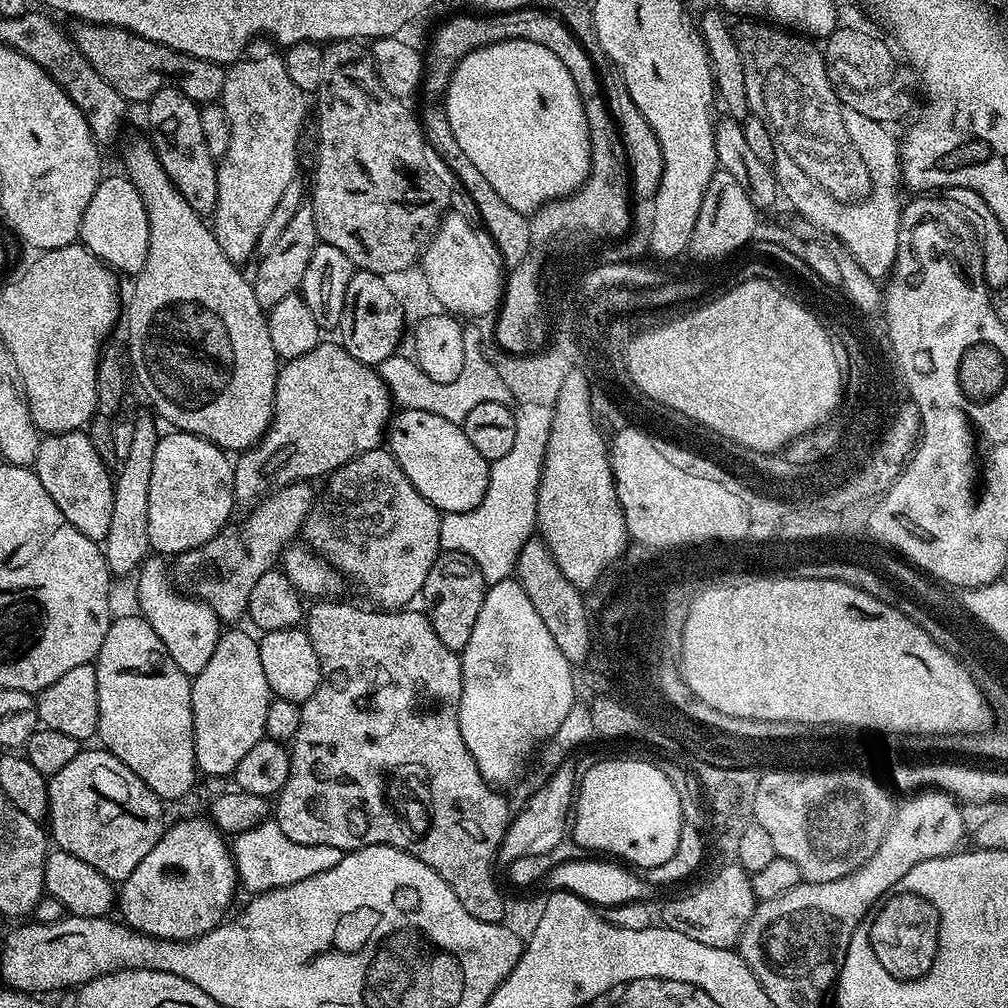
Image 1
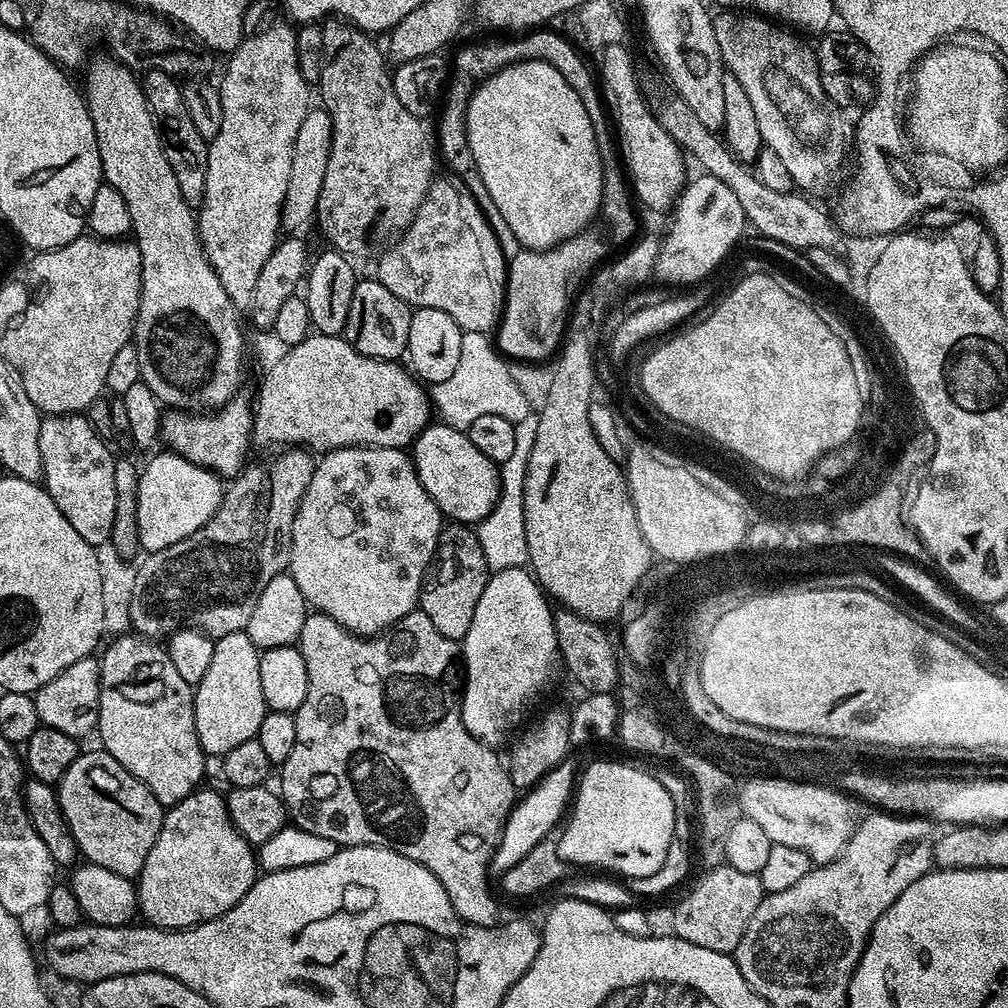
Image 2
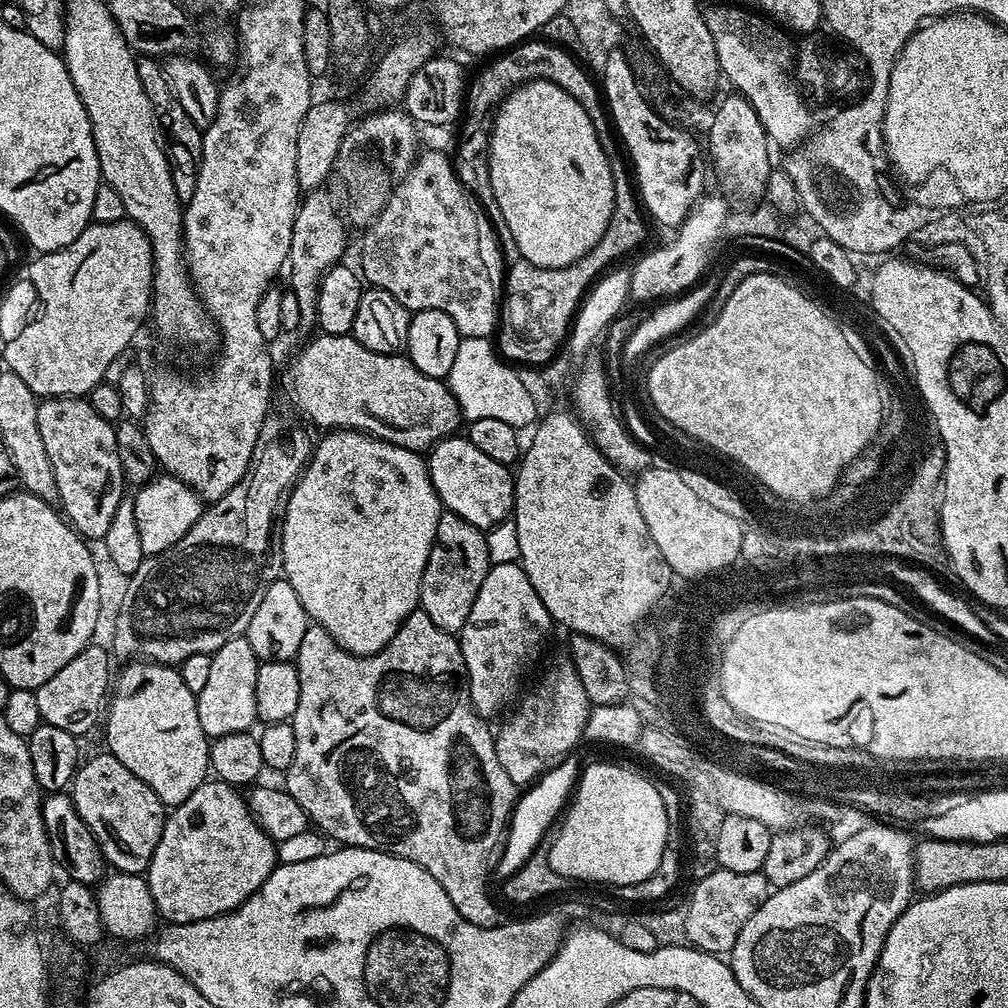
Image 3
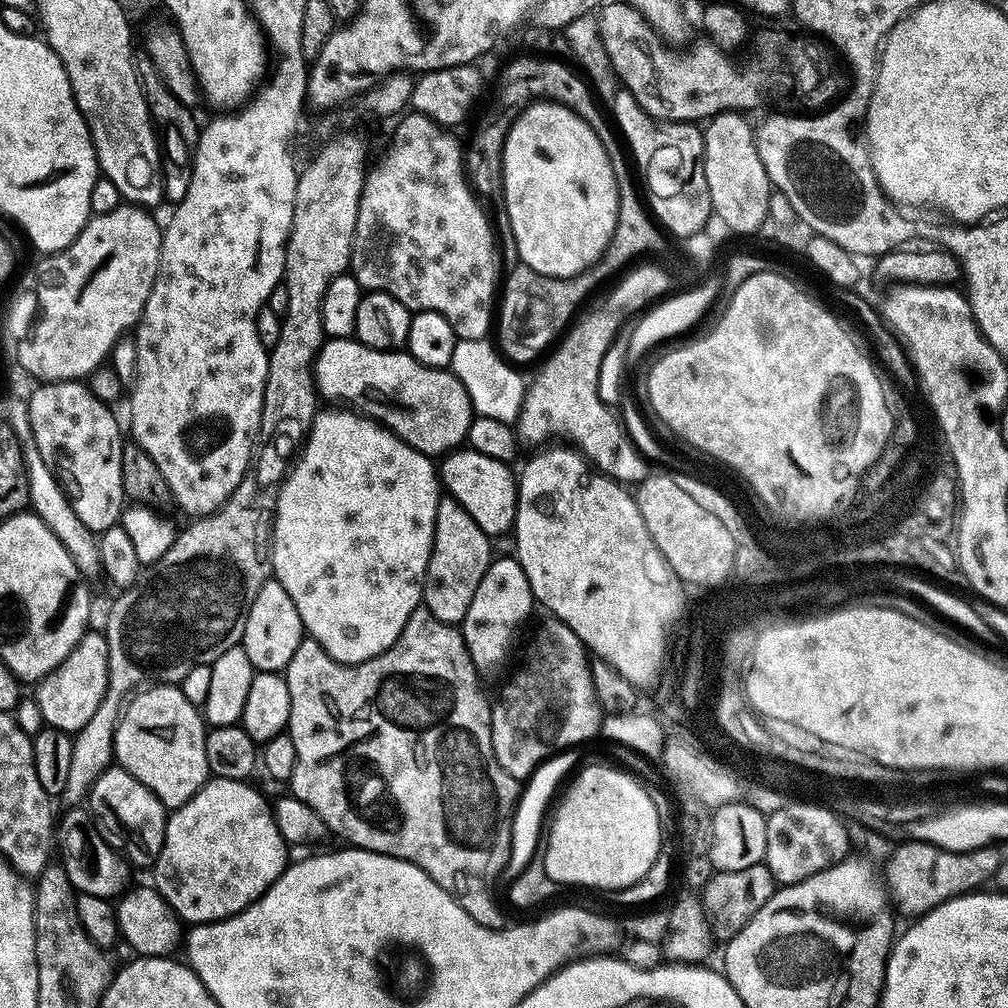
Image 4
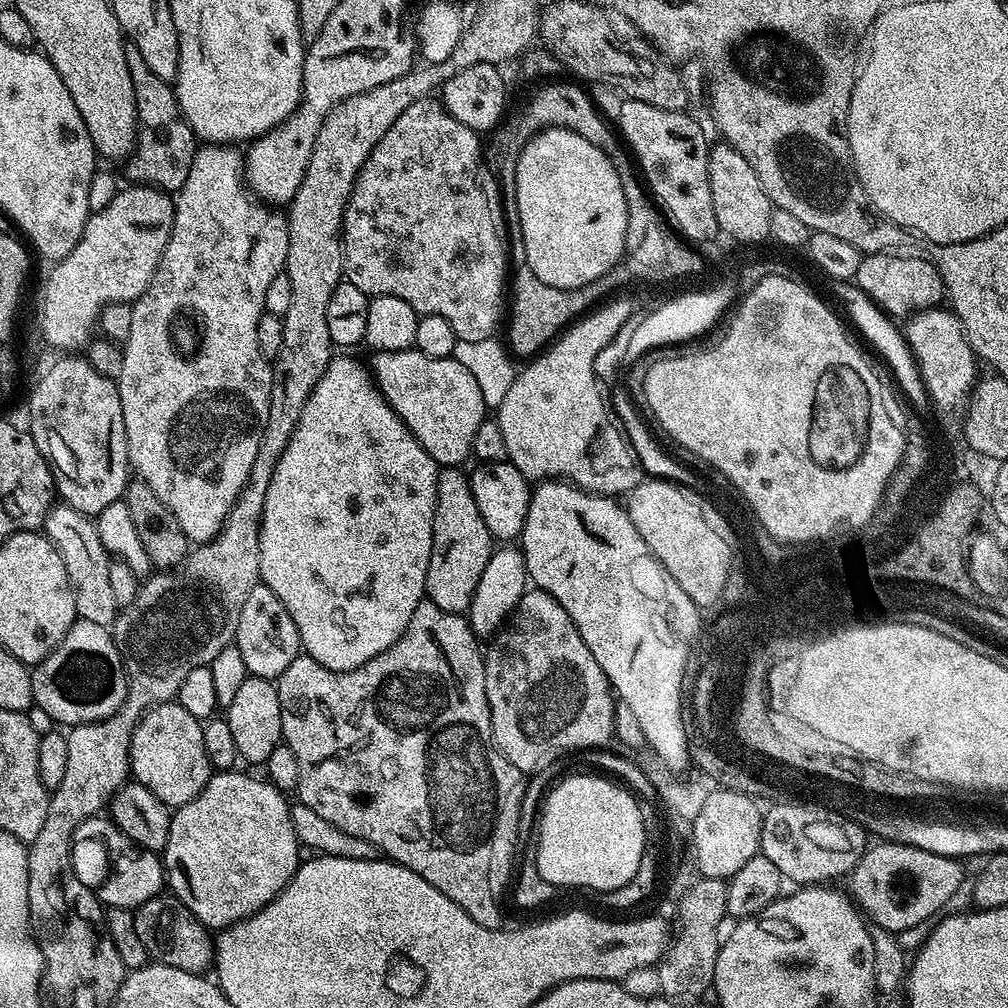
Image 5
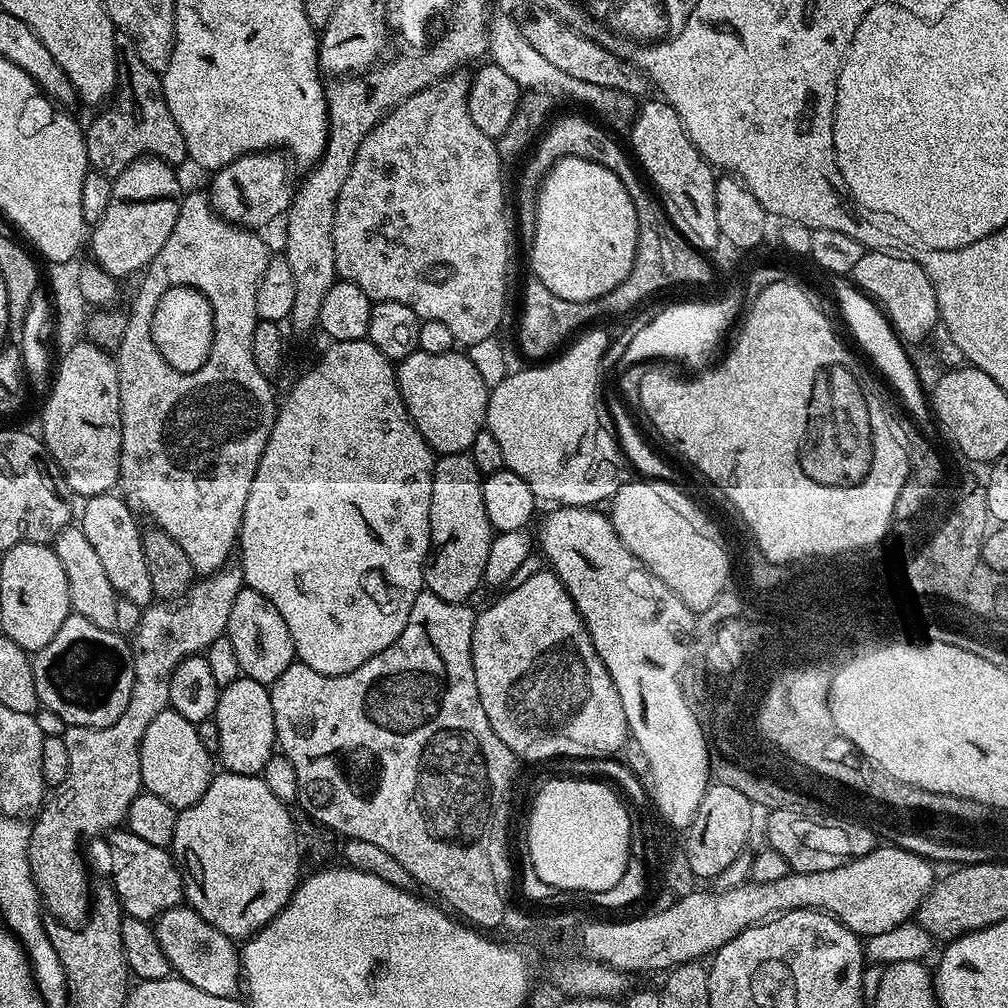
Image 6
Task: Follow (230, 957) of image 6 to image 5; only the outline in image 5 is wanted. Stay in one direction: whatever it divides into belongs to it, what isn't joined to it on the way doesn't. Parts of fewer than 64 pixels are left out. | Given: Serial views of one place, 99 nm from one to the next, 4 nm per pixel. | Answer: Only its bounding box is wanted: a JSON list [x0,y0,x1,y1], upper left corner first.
[132,894,213,974]

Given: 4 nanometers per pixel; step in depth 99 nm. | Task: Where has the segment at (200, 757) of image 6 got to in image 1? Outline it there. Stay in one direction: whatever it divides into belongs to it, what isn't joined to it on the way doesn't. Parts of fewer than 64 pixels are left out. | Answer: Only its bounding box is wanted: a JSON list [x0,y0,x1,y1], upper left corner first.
[94,614,198,802]

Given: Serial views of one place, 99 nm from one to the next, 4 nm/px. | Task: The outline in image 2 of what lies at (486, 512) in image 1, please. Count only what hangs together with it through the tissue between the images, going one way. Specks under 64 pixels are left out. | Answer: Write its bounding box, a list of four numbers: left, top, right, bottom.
[475,414,538,572]

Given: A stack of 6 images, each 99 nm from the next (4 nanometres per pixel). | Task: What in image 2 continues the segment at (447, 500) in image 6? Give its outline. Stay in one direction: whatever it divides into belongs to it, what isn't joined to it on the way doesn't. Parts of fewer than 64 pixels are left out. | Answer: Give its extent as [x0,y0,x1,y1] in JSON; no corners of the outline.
[419,522,490,641]

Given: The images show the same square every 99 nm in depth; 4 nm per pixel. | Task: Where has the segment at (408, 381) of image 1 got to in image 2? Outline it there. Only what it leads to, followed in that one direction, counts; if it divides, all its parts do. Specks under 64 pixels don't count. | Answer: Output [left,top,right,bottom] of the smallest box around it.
[430,332,530,430]

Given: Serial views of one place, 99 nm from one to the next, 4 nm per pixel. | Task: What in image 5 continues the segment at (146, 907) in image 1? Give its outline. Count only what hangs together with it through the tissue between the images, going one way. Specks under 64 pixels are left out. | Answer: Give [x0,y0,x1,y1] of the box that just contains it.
[162,770,302,930]

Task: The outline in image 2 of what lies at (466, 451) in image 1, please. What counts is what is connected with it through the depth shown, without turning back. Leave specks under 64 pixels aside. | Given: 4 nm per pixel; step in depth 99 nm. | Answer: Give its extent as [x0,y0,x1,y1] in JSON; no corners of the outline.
[410,422,500,526]

